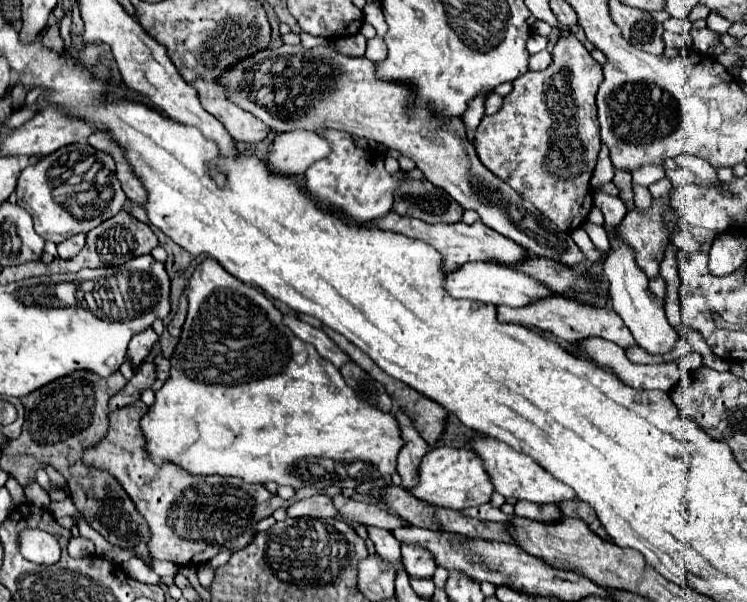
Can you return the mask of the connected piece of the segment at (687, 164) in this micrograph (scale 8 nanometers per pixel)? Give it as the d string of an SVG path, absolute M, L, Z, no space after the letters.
M684 152L684 154L680 154L680 156L674 158L674 160L678 162L678 166L690 170L690 172L696 174L698 178L702 178L704 182L712 182L712 180L716 180L716 170L714 170L706 160L698 158L698 156L694 156L694 154Z

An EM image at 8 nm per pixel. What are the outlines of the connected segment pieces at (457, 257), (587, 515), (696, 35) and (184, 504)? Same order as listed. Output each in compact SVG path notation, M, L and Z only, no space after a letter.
M390 212L384 218L380 218L380 228L392 230L392 232L402 232L402 234L406 234L410 238L420 238L420 240L432 244L438 252L442 252L442 256L444 256L444 268L450 270L450 272L454 268L460 268L466 262L490 262L492 260L492 262L498 262L498 264L512 266L512 264L518 264L520 260L524 260L528 256L528 252L520 244L516 244L514 240L502 236L500 232L494 232L492 228L488 228L482 222L476 222L472 226L468 226L464 222L426 224L422 220L406 218L406 216L398 216L396 212Z
M570 500L570 502L560 504L560 510L562 510L562 514L568 516L568 518L584 520L584 522L588 524L588 528L590 528L596 536L600 536L602 540L612 540L612 538L608 536L608 532L604 530L604 526L600 524L600 520L598 520L596 512L592 510L592 506L588 506L586 502L582 502L582 500Z
M694 28L692 30L692 38L694 38L694 48L700 52L706 52L708 48L720 44L720 34L708 30L708 28Z
M140 400L110 412L108 436L96 448L86 452L84 462L108 470L122 484L130 500L134 500L138 514L144 516L152 534L152 558L168 560L178 566L192 566L212 560L226 548L242 550L250 544L254 526L260 520L272 516L278 508L288 508L302 496L302 490L296 490L294 498L284 500L270 494L262 484L248 484L244 480L224 476L190 476L176 464L156 466L142 448L146 440L142 436L140 420L146 412L148 408Z

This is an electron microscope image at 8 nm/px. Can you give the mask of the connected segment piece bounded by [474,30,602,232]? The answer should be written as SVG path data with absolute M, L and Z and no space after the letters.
M568 30L568 36L560 36L554 46L552 64L542 72L526 72L514 80L514 88L504 98L502 110L494 116L484 116L474 132L474 146L482 164L566 232L580 228L592 208L590 176L600 152L600 126L596 118L596 92L600 82L602 66Z

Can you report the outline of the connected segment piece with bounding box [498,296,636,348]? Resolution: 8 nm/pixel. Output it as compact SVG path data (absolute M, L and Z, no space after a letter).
M554 296L550 300L538 300L530 306L524 308L498 308L498 320L500 322L516 322L540 332L550 332L570 344L576 344L580 340L598 336L604 340L610 340L614 344L618 344L620 348L632 348L636 346L636 340L632 336L632 332L626 328L626 324L622 322L622 318L610 308L610 306L596 306L596 304L584 304L578 300L570 300L570 298L562 298L562 296Z

